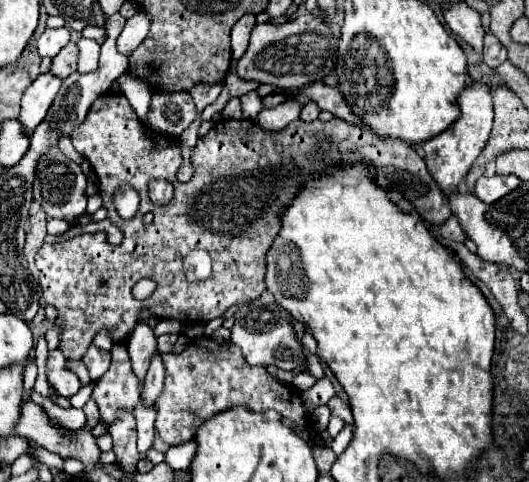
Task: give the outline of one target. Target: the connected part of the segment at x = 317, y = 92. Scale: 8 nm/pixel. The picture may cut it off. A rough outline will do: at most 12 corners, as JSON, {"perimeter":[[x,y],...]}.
{"perimeter":[[322,81],[302,87],[300,95],[334,117],[360,123],[336,87]]}

